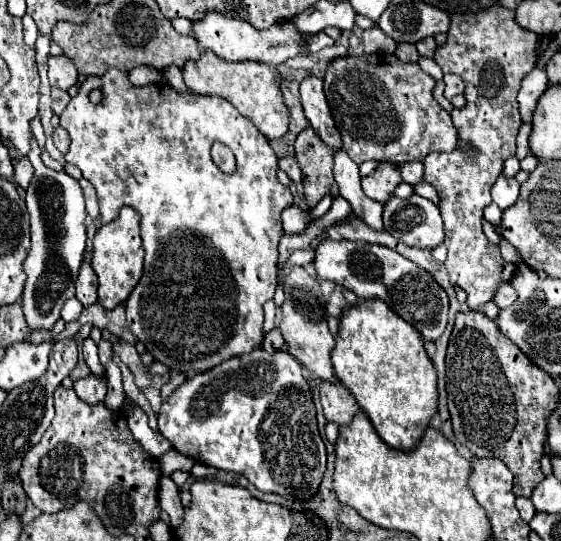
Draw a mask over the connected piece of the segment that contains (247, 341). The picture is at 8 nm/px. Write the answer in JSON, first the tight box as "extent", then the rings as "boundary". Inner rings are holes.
{"extent":[60,71,292,377],"boundary":[[[108,71],[108,75],[104,75],[104,79],[98,79],[98,89],[102,91],[102,101],[92,103],[88,99],[90,77],[86,77],[86,81],[80,85],[78,95],[70,99],[70,103],[66,105],[66,109],[60,115],[60,127],[64,127],[70,135],[70,149],[64,155],[64,159],[66,159],[66,163],[76,165],[82,171],[82,177],[88,179],[94,185],[96,195],[98,195],[98,203],[100,203],[102,223],[109,223],[115,219],[123,206],[136,209],[142,217],[142,241],[144,241],[146,257],[144,257],[144,275],[142,275],[140,283],[136,285],[136,289],[132,291],[132,295],[126,301],[126,323],[128,323],[130,331],[136,335],[138,341],[142,341],[146,345],[146,351],[150,351],[156,361],[164,363],[170,369],[170,373],[186,373],[188,377],[192,377],[196,373],[204,373],[204,371],[220,365],[224,359],[230,359],[230,357],[242,355],[246,351],[252,351],[264,339],[264,333],[262,333],[264,309],[262,309],[262,305],[268,299],[274,297],[274,289],[276,289],[278,241],[284,235],[280,213],[282,213],[284,207],[292,205],[290,189],[276,179],[278,159],[276,159],[276,153],[272,151],[268,139],[258,131],[258,127],[250,119],[240,115],[236,111],[236,107],[232,103],[224,101],[222,97],[178,93],[170,85],[134,87],[128,81],[126,71]],[[214,141],[220,141],[220,143],[228,145],[232,149],[232,153],[236,155],[236,171],[232,175],[222,173],[214,165],[214,161],[210,157],[210,149],[212,149]]]}

